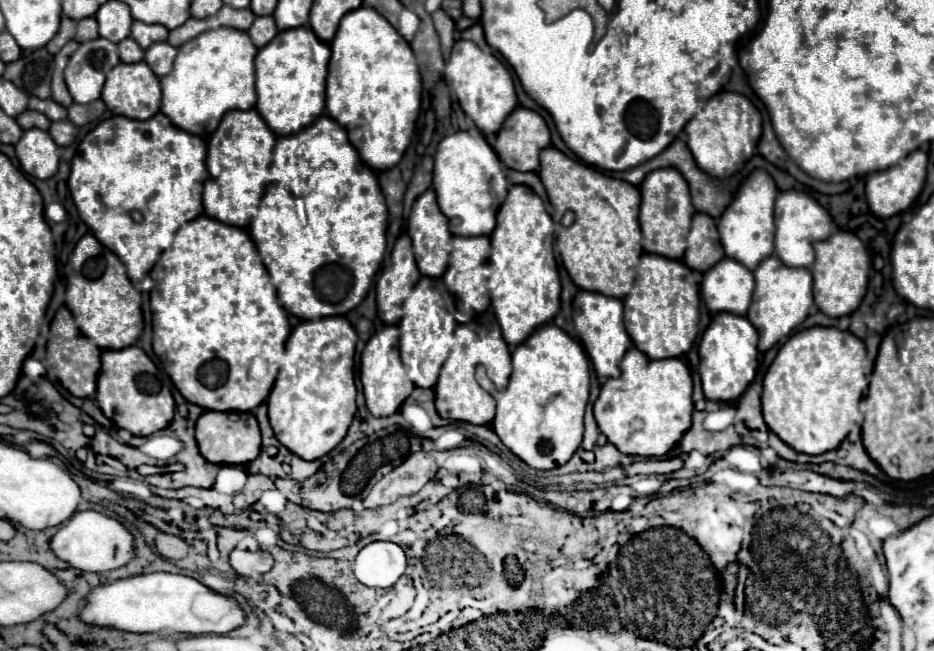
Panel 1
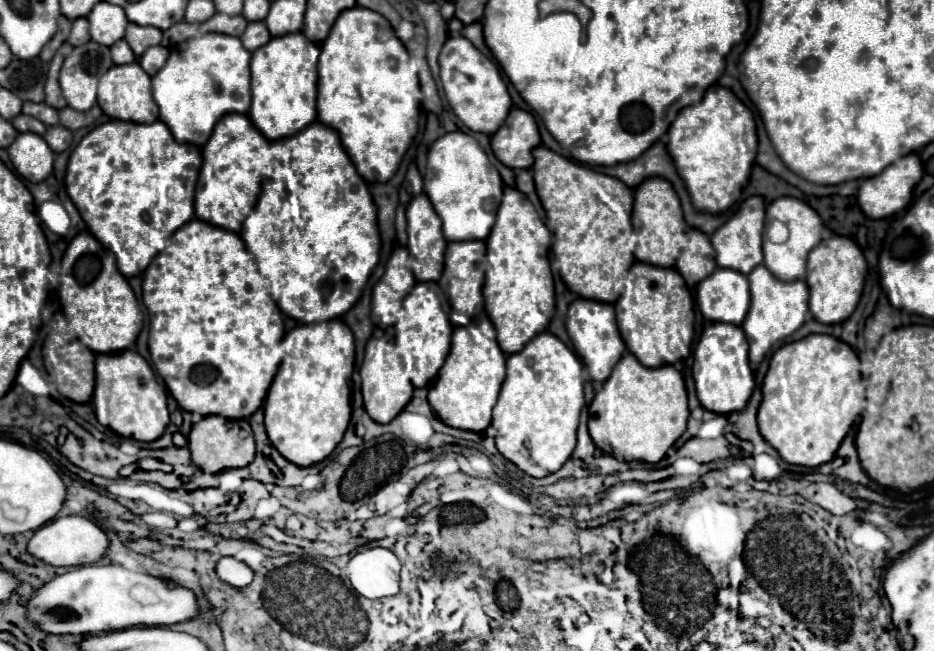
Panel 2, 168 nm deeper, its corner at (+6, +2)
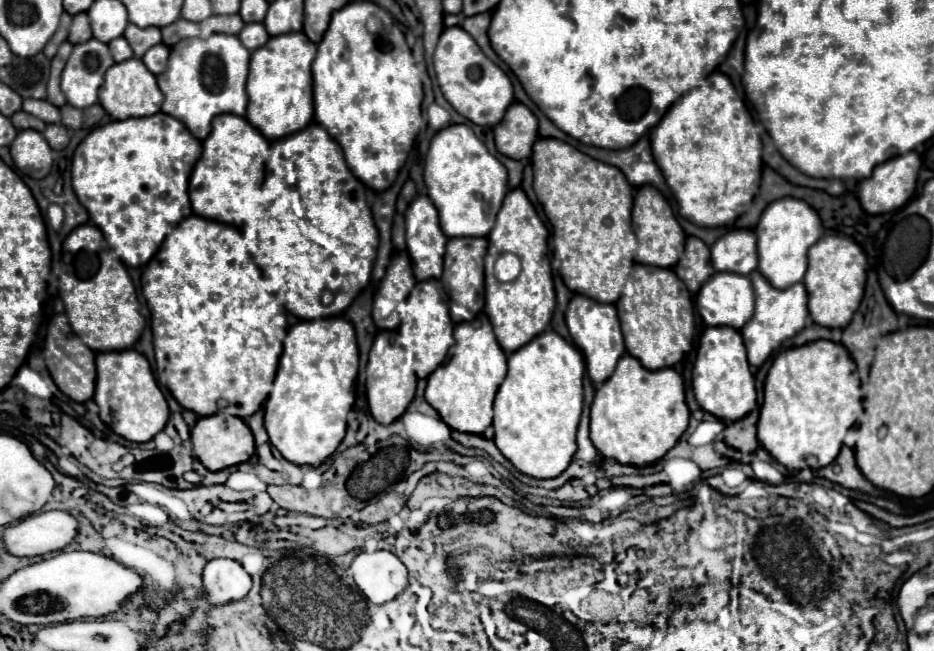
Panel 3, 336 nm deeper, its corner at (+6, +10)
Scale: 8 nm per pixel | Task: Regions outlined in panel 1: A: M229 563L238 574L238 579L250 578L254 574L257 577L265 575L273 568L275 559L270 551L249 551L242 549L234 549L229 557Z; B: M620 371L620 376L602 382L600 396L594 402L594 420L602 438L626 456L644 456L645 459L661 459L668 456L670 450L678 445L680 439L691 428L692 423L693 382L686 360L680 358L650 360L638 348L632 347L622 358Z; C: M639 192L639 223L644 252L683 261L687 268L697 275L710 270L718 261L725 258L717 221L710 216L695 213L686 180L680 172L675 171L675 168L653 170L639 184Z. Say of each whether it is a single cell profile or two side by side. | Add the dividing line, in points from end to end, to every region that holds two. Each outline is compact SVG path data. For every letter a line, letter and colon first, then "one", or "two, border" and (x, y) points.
A: one
B: one
C: two, border (695, 213), (692, 216), (690, 227), (685, 237), (683, 260)

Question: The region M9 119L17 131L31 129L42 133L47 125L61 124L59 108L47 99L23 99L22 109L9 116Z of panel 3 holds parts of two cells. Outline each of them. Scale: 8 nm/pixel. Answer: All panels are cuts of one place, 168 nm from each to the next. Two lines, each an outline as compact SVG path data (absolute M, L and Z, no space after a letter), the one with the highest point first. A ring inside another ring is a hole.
M32 98L23 99L22 110L40 118L45 124L61 124L61 114L58 107L45 100Z
M22 109L9 116L9 119L17 131L31 129L42 133L47 126L40 118L36 118L36 116L32 116L32 114L28 114L28 112L24 112Z

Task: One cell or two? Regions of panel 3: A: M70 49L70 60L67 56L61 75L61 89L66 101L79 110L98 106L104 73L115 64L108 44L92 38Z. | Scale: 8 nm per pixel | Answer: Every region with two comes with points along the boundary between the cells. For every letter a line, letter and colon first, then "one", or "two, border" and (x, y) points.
A: one

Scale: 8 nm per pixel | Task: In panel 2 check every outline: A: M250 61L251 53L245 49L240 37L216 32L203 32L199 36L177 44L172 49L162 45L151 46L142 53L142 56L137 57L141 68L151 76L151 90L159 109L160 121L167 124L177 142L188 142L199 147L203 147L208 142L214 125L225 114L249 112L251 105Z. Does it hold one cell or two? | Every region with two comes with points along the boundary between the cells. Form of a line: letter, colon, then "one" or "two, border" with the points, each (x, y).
A: two, border (171, 49), (163, 66), (151, 76)

